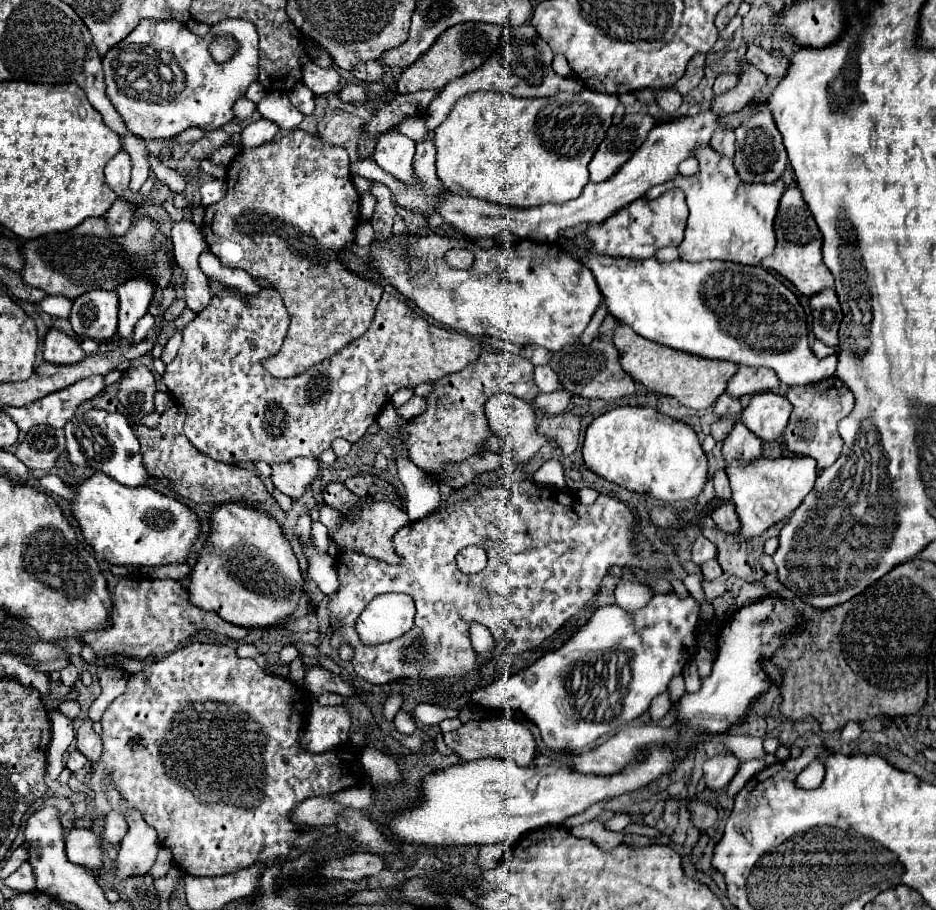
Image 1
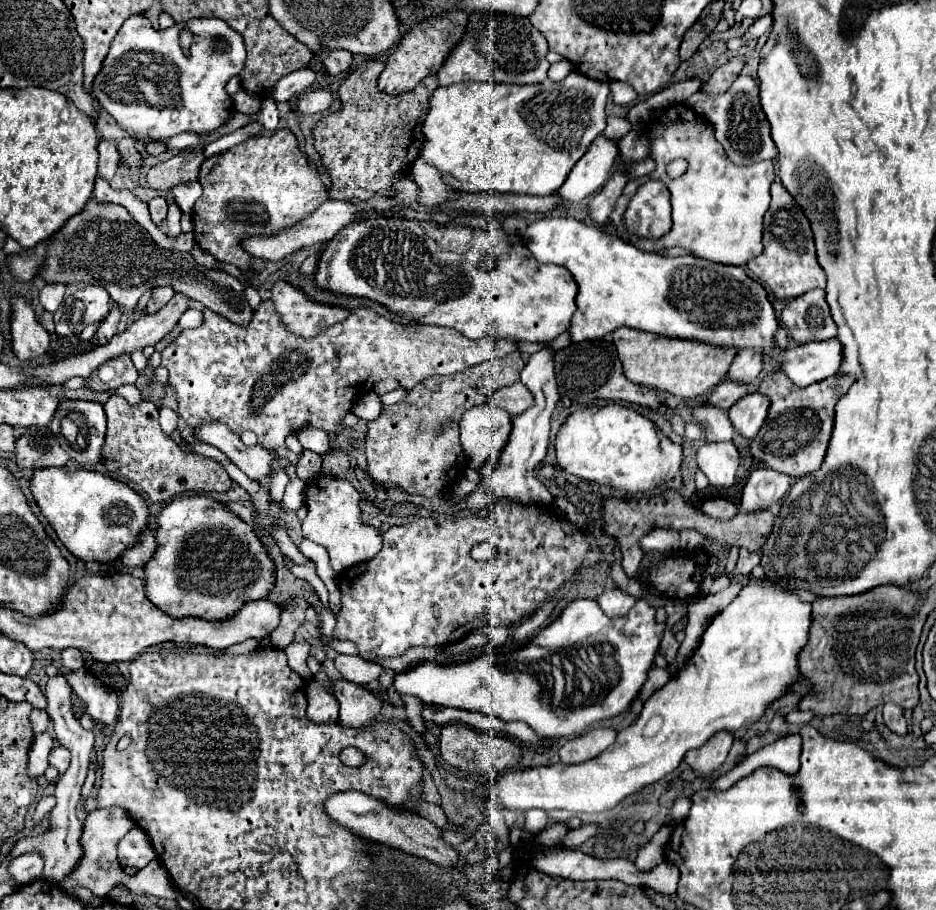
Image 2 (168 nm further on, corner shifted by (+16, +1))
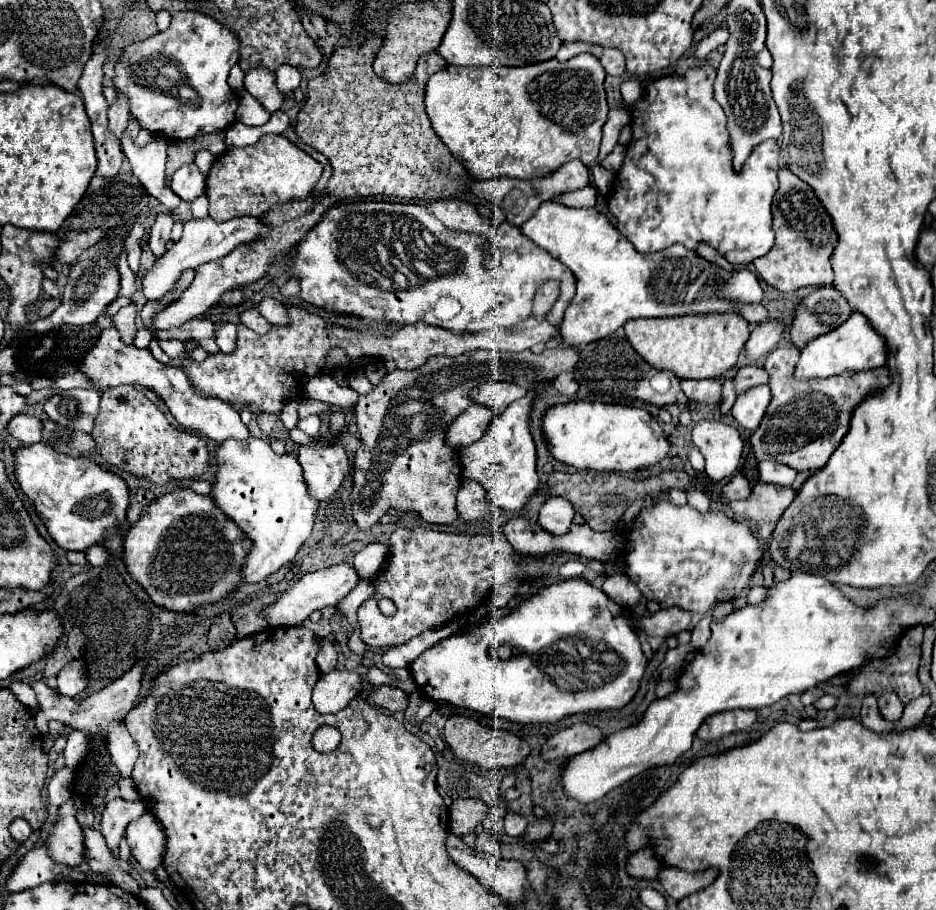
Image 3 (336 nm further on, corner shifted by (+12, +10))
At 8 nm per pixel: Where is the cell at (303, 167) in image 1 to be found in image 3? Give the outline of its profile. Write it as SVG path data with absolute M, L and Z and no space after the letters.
M262 135L258 143L248 147L232 147L218 155L206 175L206 195L210 201L210 217L216 223L256 215L264 217L274 205L304 201L316 189L322 165L308 153L298 149L284 135Z

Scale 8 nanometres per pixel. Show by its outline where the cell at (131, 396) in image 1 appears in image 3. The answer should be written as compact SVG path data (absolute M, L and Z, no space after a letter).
M134 305L122 307L122 309L114 315L114 325L116 325L118 333L120 333L122 343L134 345L134 335L136 335L134 319L136 319L136 307L134 307Z

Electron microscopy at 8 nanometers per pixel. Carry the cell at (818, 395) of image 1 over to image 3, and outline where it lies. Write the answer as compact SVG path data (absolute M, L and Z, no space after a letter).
M778 347L766 361L764 369L770 375L772 401L758 429L750 435L752 451L758 461L776 461L796 471L818 471L824 467L848 431L848 421L854 407L874 389L888 385L886 367L868 371L844 371L842 375L810 381L794 381L794 365L798 361L796 347Z

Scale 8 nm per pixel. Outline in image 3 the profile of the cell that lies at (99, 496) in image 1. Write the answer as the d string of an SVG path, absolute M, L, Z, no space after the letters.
M44 443L22 447L14 453L16 479L26 497L36 505L52 539L68 551L86 551L106 541L126 521L126 481L88 457L66 457Z

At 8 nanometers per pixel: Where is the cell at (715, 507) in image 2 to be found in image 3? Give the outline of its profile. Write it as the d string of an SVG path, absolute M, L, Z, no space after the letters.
M736 475L734 479L730 479L730 481L722 487L722 493L720 493L720 497L726 499L726 501L746 499L748 495L750 495L750 483L748 483L742 475Z

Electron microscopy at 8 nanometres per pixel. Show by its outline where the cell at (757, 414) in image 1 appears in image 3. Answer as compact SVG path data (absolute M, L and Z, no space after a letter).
M768 385L752 387L738 395L732 407L732 417L740 423L740 427L754 431L760 425L768 403L770 403L770 387Z

